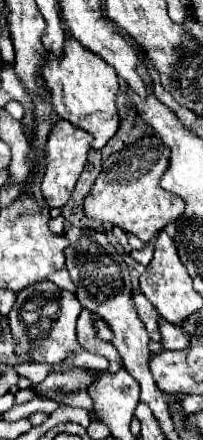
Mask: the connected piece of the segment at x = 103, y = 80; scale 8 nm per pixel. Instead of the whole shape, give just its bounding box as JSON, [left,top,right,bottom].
[42,38,120,150]

